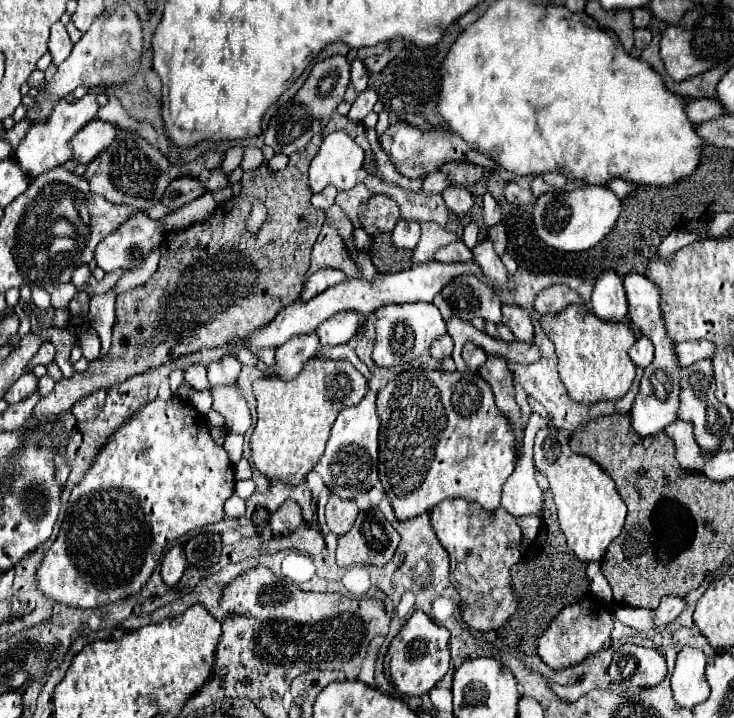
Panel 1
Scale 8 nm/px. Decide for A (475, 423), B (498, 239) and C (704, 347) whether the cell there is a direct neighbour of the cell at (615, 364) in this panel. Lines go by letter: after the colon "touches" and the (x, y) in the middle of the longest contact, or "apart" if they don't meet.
A: apart
B: apart
C: apart

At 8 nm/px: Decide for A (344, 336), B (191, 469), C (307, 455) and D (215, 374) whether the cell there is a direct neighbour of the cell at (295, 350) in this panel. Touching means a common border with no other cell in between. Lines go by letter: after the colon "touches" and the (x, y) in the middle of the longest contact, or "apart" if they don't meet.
A: touches (318, 338)
B: apart
C: touches (296, 375)
D: apart

